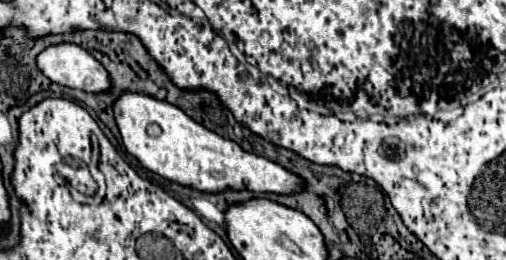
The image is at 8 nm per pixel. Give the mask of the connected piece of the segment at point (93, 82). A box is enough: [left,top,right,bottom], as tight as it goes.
[37,42,109,92]

